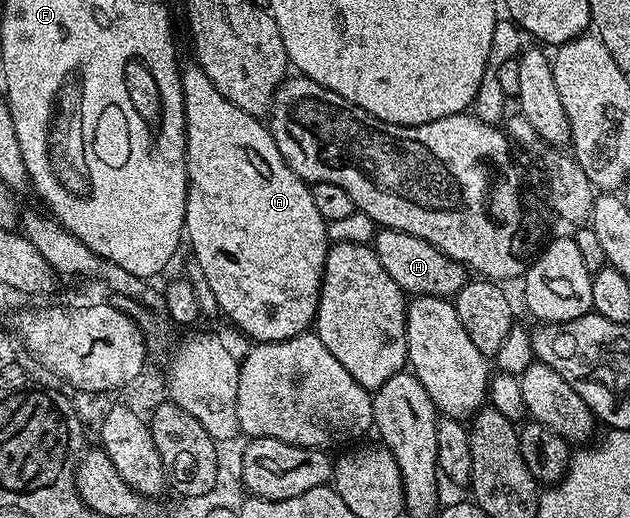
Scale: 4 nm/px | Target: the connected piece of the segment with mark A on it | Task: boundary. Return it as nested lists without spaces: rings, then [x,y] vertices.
[[[196,62],[181,68],[181,85],[185,99],[185,165],[187,166],[187,206],[185,207],[184,235],[193,243],[191,253],[199,258],[199,266],[207,274],[207,286],[215,294],[215,302],[220,315],[226,316],[241,332],[250,336],[250,341],[270,344],[276,340],[286,340],[306,331],[317,319],[317,307],[321,297],[321,276],[325,273],[325,259],[331,247],[327,222],[315,207],[311,199],[311,187],[287,166],[283,154],[279,154],[279,146],[269,133],[268,127],[258,117],[247,114],[235,106],[235,102],[227,102],[219,90],[209,83],[207,74]]]

